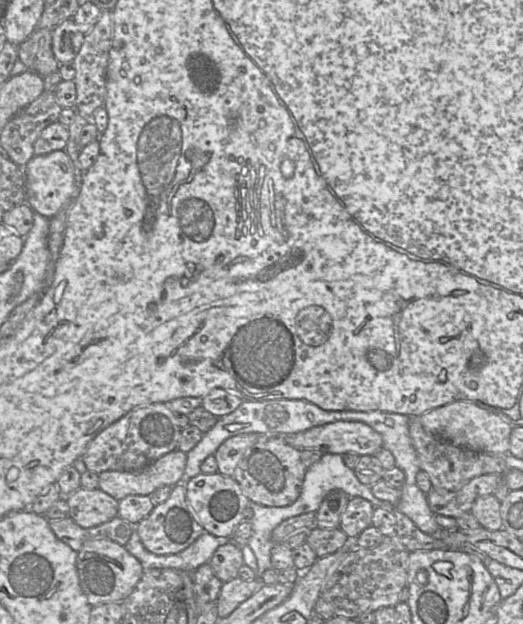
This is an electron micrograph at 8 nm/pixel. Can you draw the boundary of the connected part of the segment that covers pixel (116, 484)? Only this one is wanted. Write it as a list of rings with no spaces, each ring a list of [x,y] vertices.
[[[176,449],[138,471],[104,471],[98,488],[117,501],[128,495],[149,496],[162,486],[175,486],[186,467],[186,453]]]

